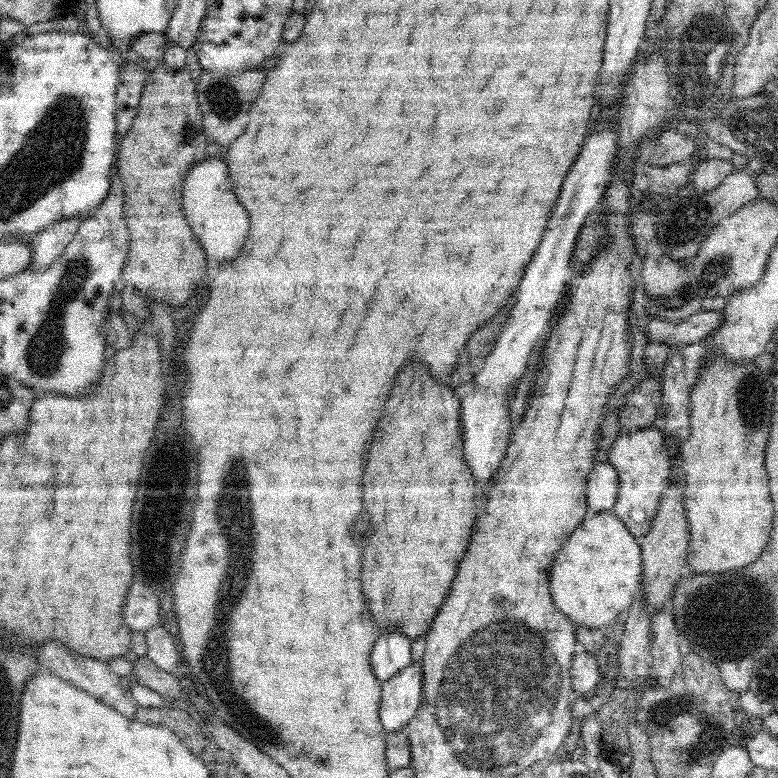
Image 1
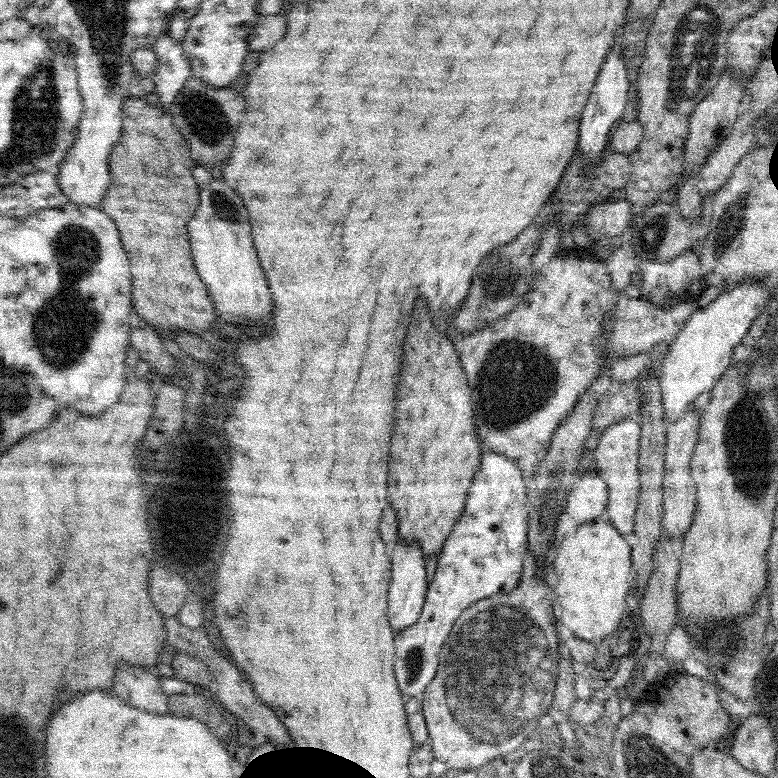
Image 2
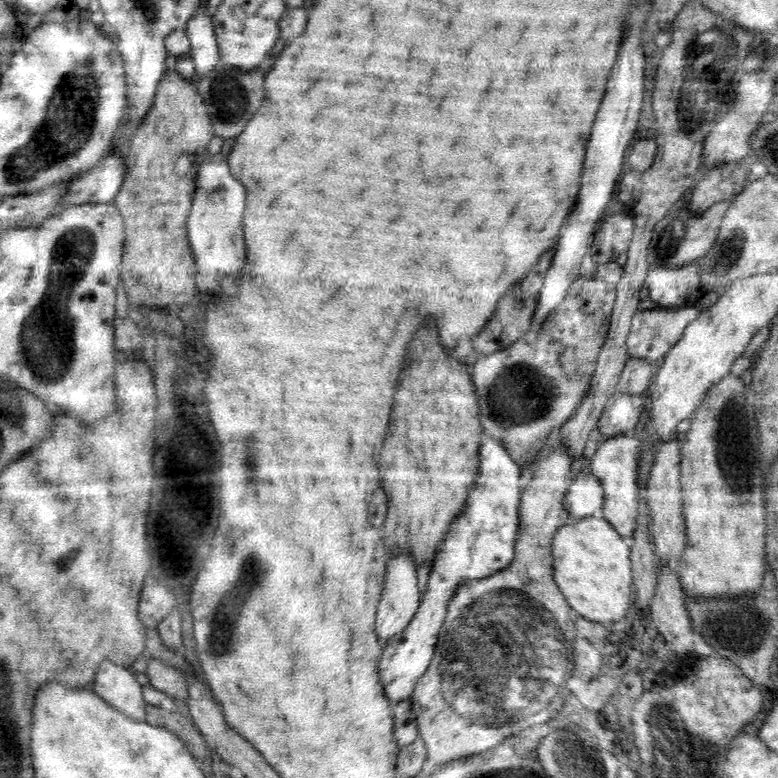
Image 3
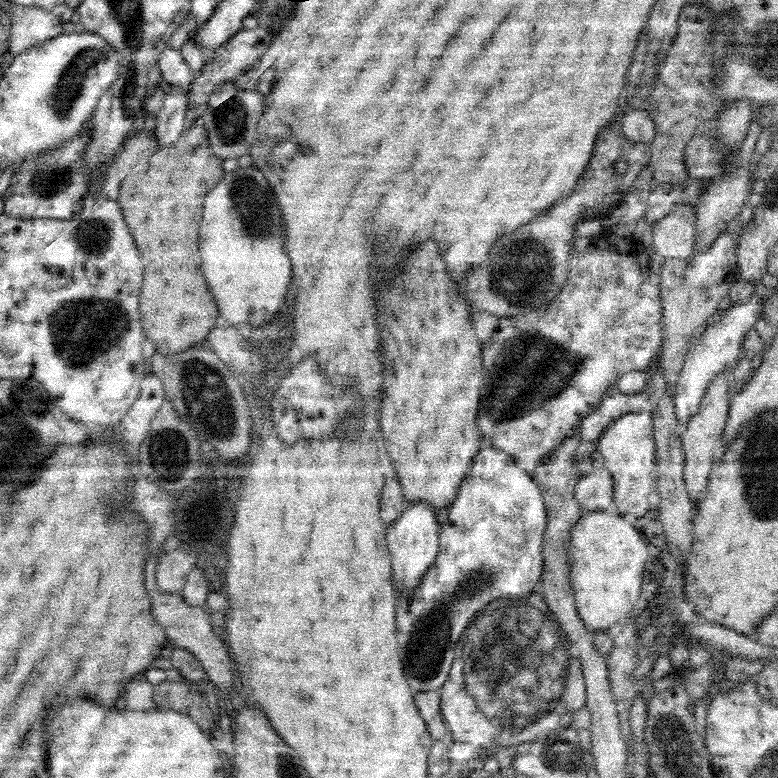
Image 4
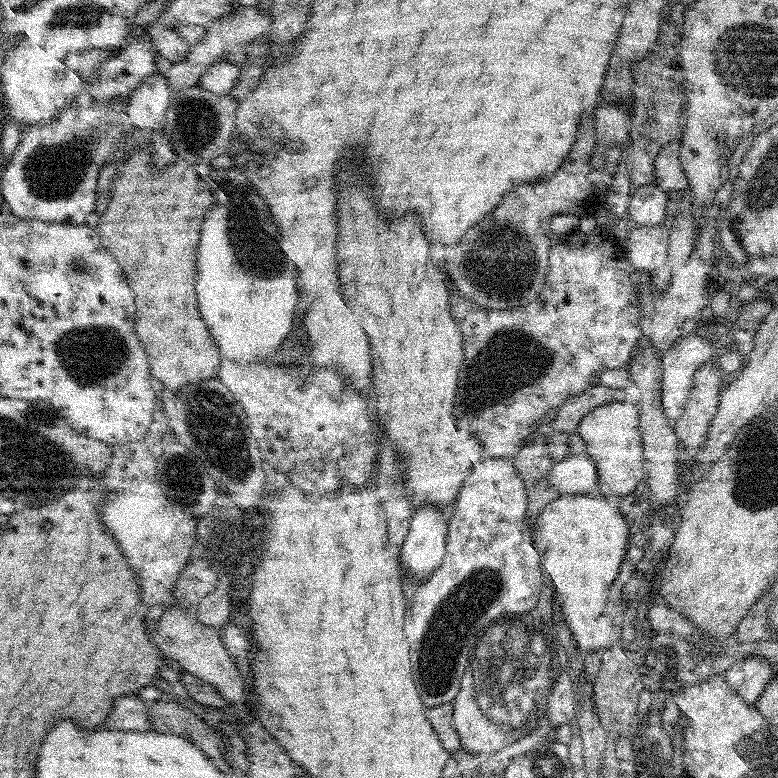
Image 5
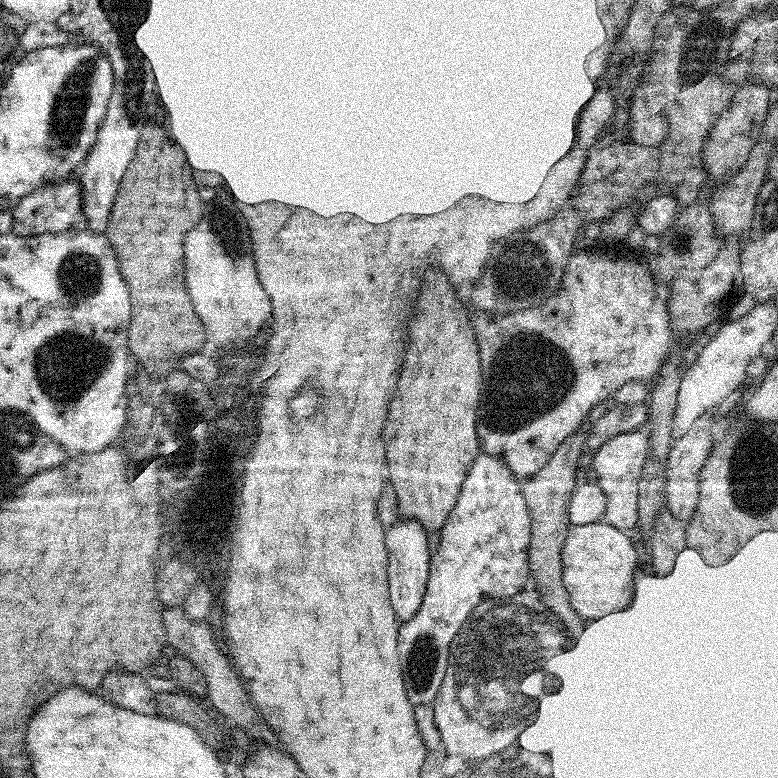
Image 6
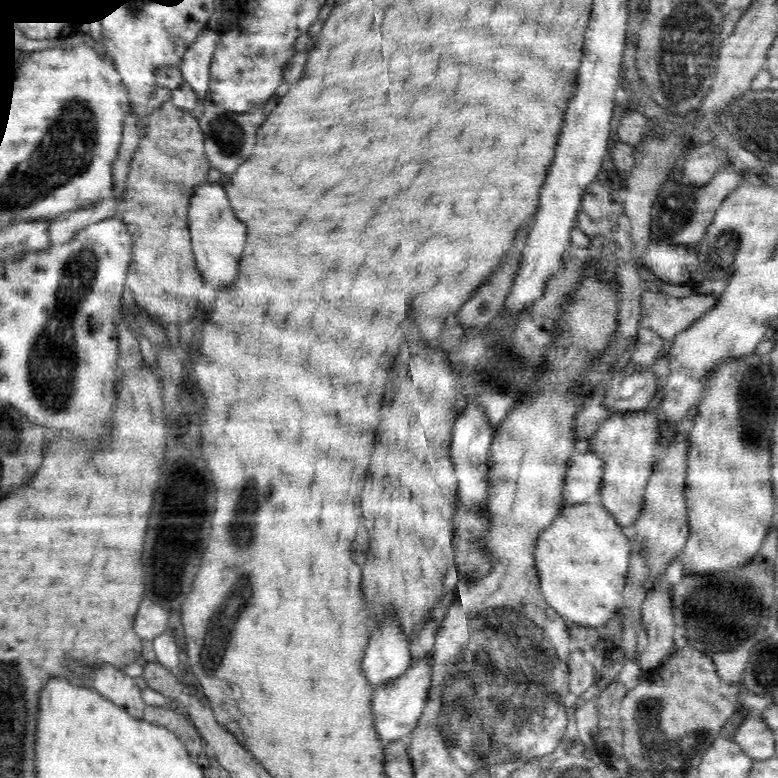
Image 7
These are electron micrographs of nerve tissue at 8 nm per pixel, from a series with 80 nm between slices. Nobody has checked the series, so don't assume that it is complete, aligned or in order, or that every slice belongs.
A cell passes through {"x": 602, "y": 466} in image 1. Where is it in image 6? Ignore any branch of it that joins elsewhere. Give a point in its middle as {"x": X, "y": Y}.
{"x": 588, "y": 506}

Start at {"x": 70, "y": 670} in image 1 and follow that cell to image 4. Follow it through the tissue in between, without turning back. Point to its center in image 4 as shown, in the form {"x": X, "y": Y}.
{"x": 139, "y": 695}

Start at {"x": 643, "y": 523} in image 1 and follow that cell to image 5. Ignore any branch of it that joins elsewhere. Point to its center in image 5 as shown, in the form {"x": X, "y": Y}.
{"x": 611, "y": 431}

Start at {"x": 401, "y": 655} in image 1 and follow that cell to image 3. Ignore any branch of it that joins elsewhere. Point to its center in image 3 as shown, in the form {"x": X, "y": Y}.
{"x": 399, "y": 603}

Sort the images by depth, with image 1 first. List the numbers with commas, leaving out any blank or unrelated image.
1, 7, 3, 2, 6, 4, 5

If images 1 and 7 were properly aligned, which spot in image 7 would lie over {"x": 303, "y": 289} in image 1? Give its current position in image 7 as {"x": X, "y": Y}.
{"x": 295, "y": 306}

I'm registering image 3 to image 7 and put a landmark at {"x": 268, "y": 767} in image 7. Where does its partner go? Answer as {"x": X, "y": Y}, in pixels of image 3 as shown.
{"x": 279, "y": 771}

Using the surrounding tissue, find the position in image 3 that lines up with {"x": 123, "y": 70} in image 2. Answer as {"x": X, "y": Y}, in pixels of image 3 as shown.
{"x": 165, "y": 54}

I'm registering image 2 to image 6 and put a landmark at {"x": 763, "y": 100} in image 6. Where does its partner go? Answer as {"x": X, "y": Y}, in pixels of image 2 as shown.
{"x": 727, "y": 111}

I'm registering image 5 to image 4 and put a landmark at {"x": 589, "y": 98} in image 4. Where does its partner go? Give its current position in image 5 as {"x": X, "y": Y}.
{"x": 566, "y": 81}

